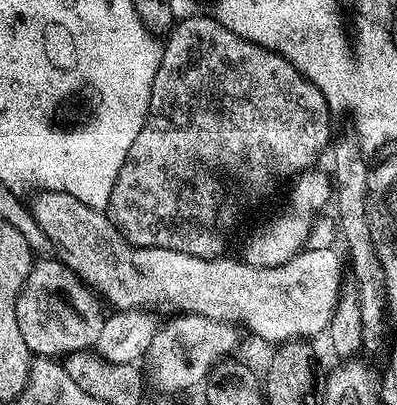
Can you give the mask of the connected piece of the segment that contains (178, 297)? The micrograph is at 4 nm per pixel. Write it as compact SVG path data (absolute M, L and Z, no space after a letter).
M42 192L37 203L33 203L33 218L43 227L49 241L58 250L65 252L63 261L74 273L98 294L103 293L113 304L114 310L139 309L153 311L156 305L166 305L173 315L197 313L207 319L241 323L245 320L253 333L258 333L265 341L280 343L282 341L299 341L314 339L328 330L337 302L343 294L341 276L346 276L347 261L333 249L313 249L306 247L296 253L290 261L279 267L256 269L246 265L244 260L237 261L230 255L203 259L195 255L187 255L183 251L170 249L142 249L131 244L118 231L116 225L102 210L93 209L87 203L75 199L75 195L66 193Z

